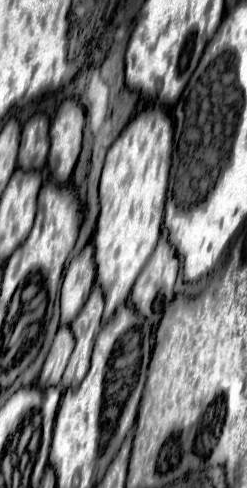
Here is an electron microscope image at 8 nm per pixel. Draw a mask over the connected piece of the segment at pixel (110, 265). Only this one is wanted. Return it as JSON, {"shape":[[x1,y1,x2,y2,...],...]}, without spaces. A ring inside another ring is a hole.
{"shape":[[148,105,122,129,110,145,100,179,100,217,94,233,96,279,106,297,104,321,126,301,140,269,154,251,160,235,164,201,168,189,170,155,174,145,174,127,170,115,160,105]]}

